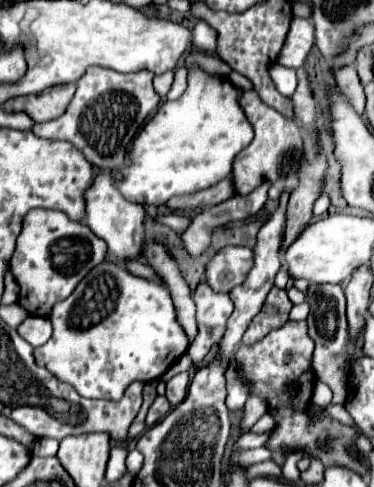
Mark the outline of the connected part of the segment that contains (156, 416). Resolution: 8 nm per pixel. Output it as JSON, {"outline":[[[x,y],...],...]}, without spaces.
{"outline":[[[158,396],[158,398],[154,400],[154,404],[150,406],[150,410],[148,410],[146,426],[154,426],[154,424],[160,422],[168,412],[170,412],[170,402],[168,402],[164,396]]]}

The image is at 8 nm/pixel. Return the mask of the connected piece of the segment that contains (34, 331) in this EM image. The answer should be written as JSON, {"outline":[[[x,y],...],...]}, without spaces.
{"outline":[[[28,316],[28,320],[22,322],[22,326],[18,328],[18,334],[28,340],[34,348],[38,348],[50,340],[52,324],[46,316]]]}

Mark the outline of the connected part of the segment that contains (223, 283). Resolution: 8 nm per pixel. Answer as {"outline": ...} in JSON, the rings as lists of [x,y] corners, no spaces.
{"outline":[[[246,246],[222,248],[206,266],[206,280],[216,292],[240,286],[254,266],[254,250]]]}

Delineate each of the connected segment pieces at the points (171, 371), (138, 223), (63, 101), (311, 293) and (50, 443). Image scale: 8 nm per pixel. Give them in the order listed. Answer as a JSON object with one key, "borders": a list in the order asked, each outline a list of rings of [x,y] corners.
{"borders":[[[[184,354],[184,356],[180,356],[180,360],[176,360],[176,362],[174,362],[174,366],[170,366],[170,368],[160,376],[160,380],[162,380],[162,382],[168,382],[168,380],[170,380],[170,376],[180,374],[180,372],[188,372],[188,370],[192,368],[192,364],[194,364],[194,362],[192,362],[192,358]]],[[[100,172],[94,176],[92,186],[84,192],[86,200],[86,218],[84,222],[90,226],[90,230],[100,236],[108,244],[108,252],[114,256],[110,260],[126,260],[132,256],[138,256],[142,250],[142,240],[144,240],[144,216],[146,210],[142,204],[132,204],[128,202],[120,190],[114,184],[112,174]]],[[[76,84],[52,86],[40,94],[16,96],[2,104],[8,112],[26,112],[34,122],[48,122],[62,116],[76,92]]],[[[310,284],[306,290],[306,302],[310,304],[308,336],[314,340],[316,348],[312,354],[312,372],[314,376],[328,384],[334,398],[334,404],[344,404],[346,388],[342,388],[342,352],[348,342],[348,324],[346,324],[346,296],[344,288],[338,284]]],[[[40,438],[36,440],[32,452],[34,456],[54,456],[58,452],[58,442],[52,438]]]]}

